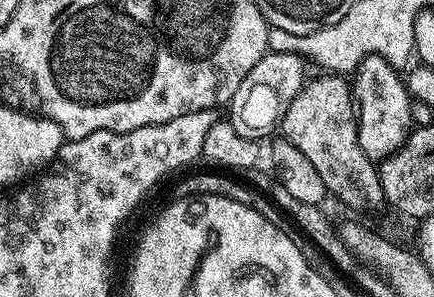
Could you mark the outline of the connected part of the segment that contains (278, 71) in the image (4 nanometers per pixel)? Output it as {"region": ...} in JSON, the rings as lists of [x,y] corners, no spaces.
{"region":[[[273,52],[267,53],[253,66],[249,75],[238,85],[237,92],[229,103],[230,112],[227,116],[238,134],[256,140],[272,137],[270,129],[282,121],[289,104],[303,86],[305,81],[303,66],[305,67],[304,61],[297,54]]]}

